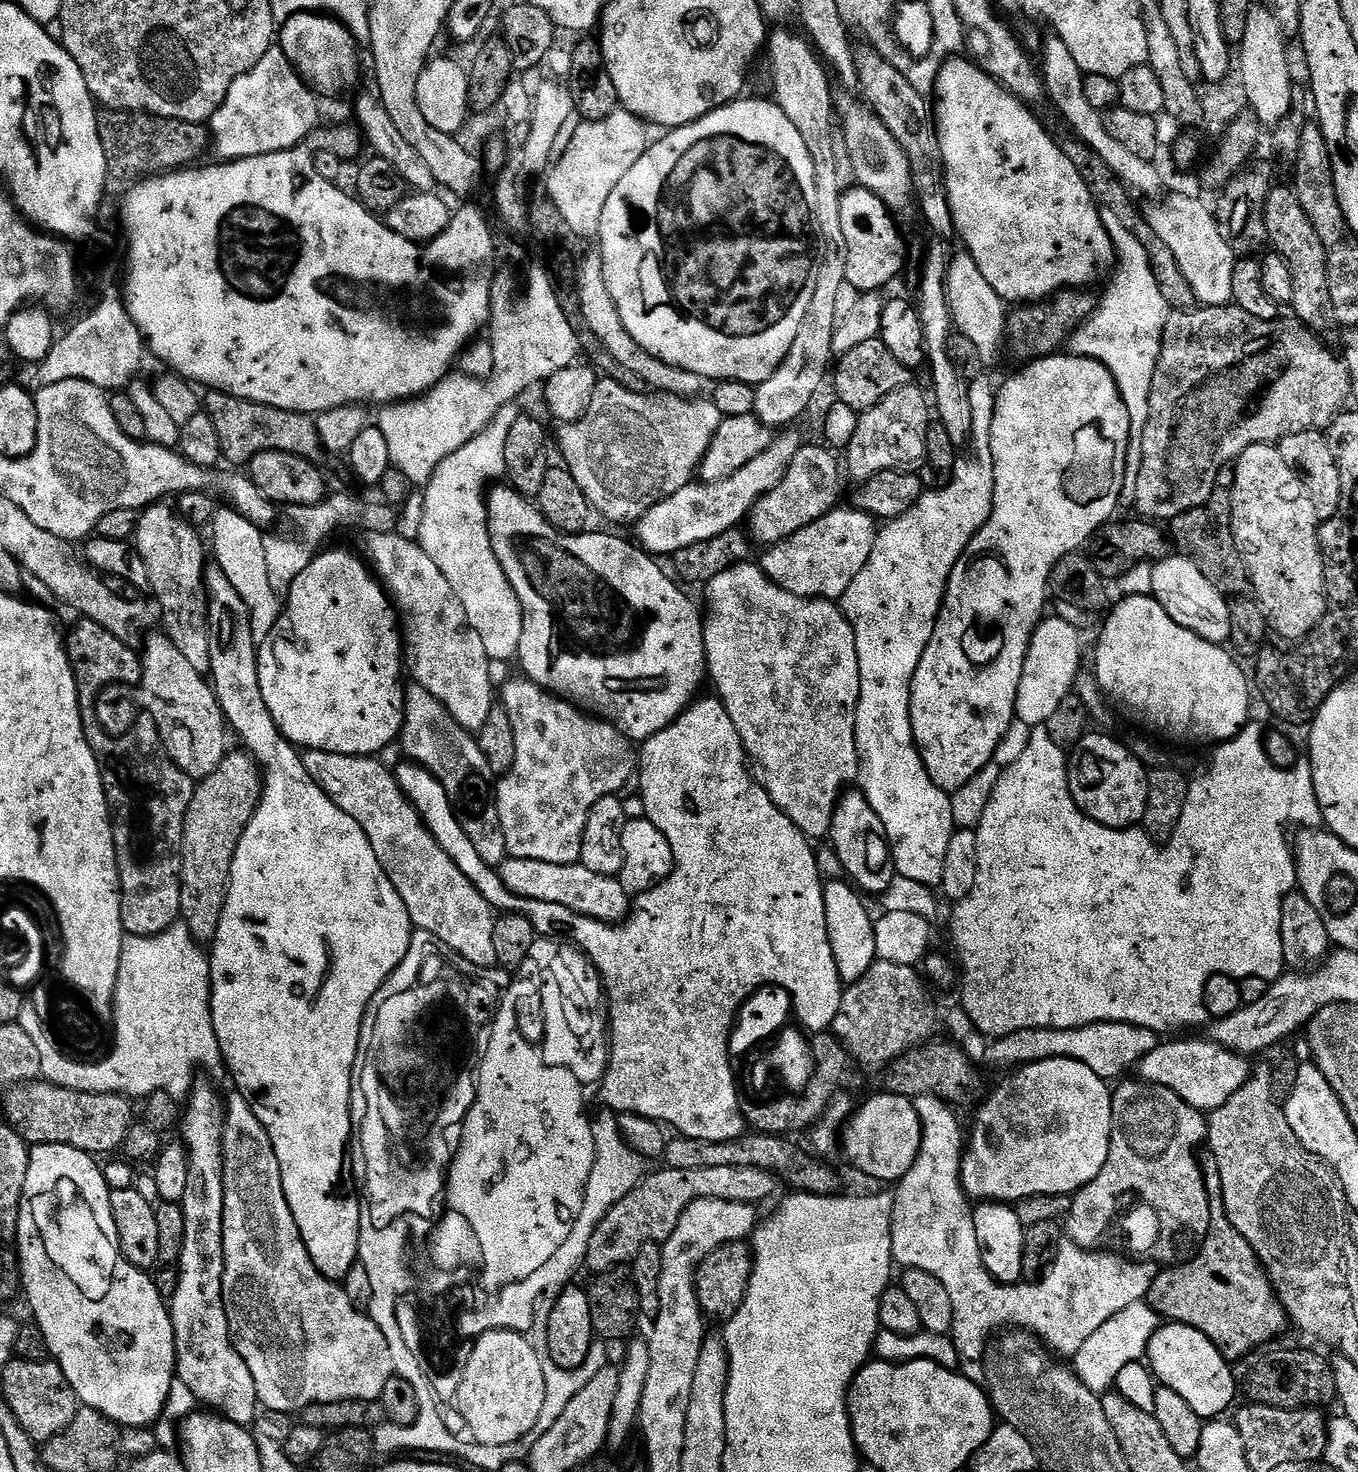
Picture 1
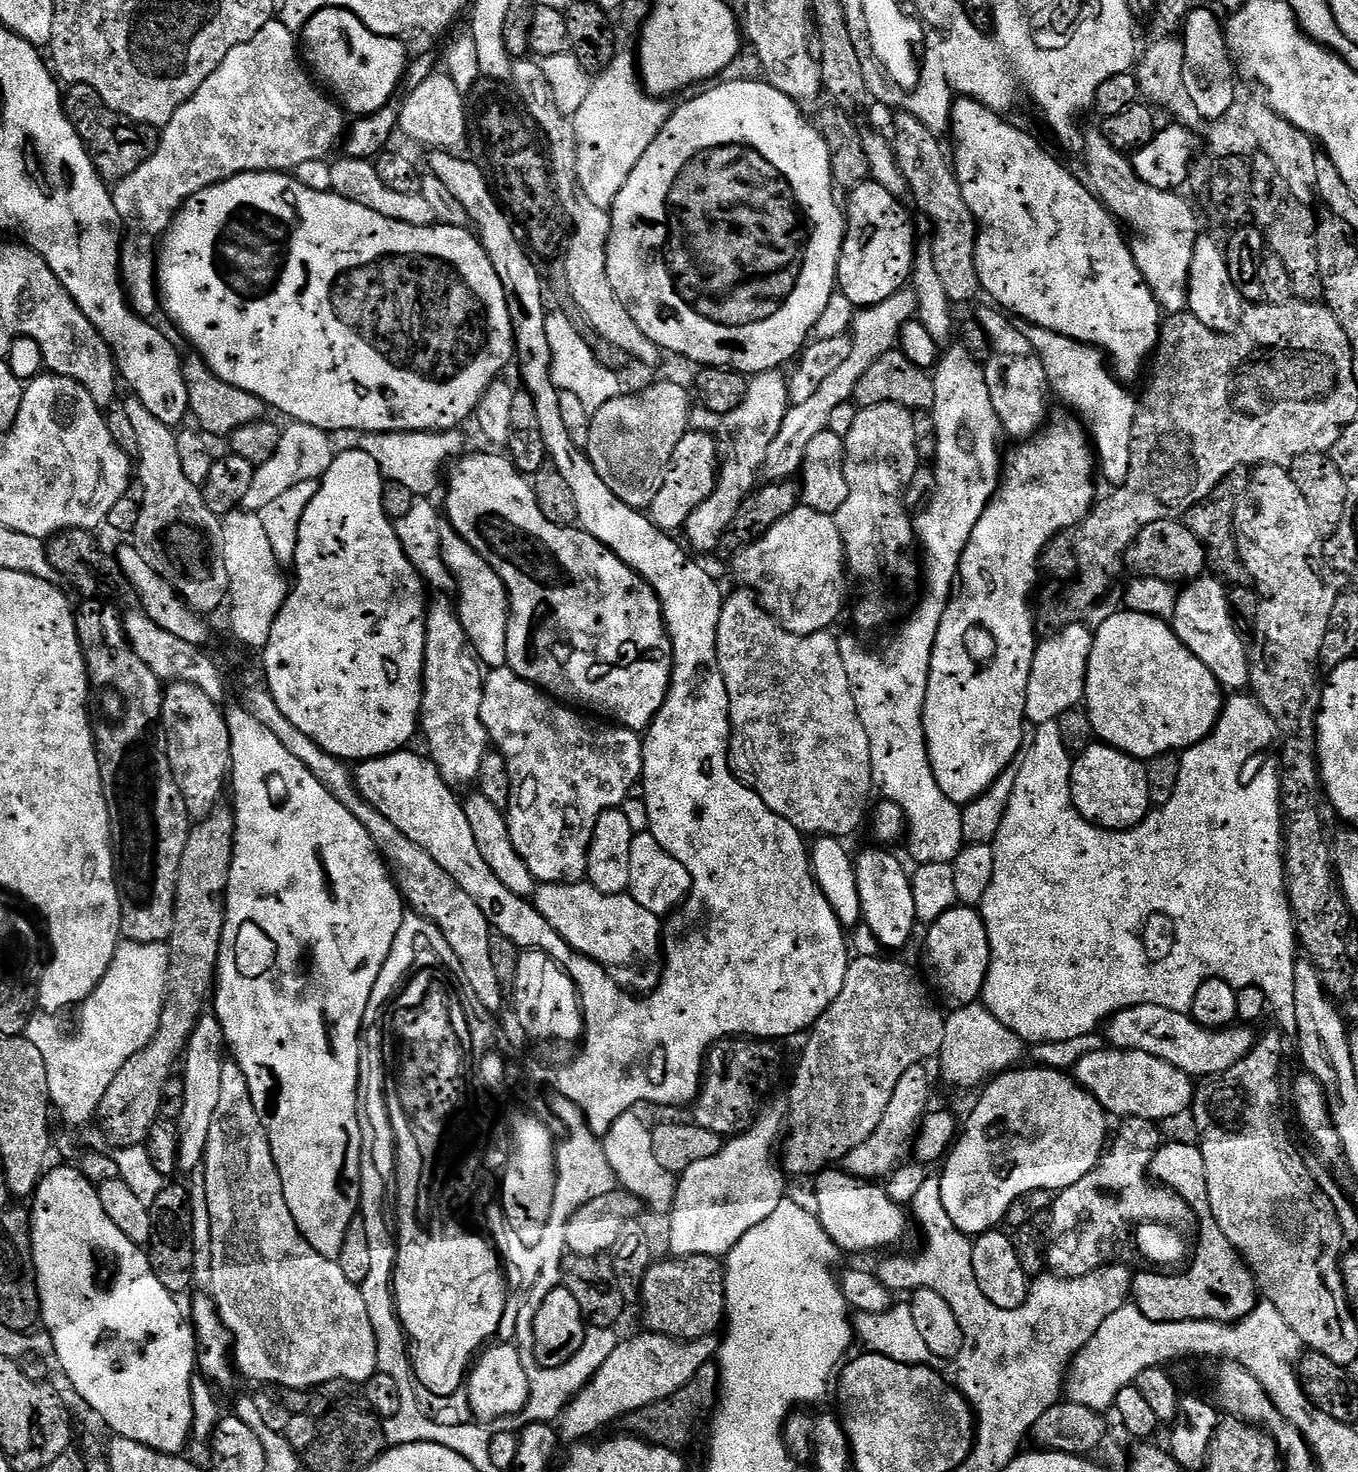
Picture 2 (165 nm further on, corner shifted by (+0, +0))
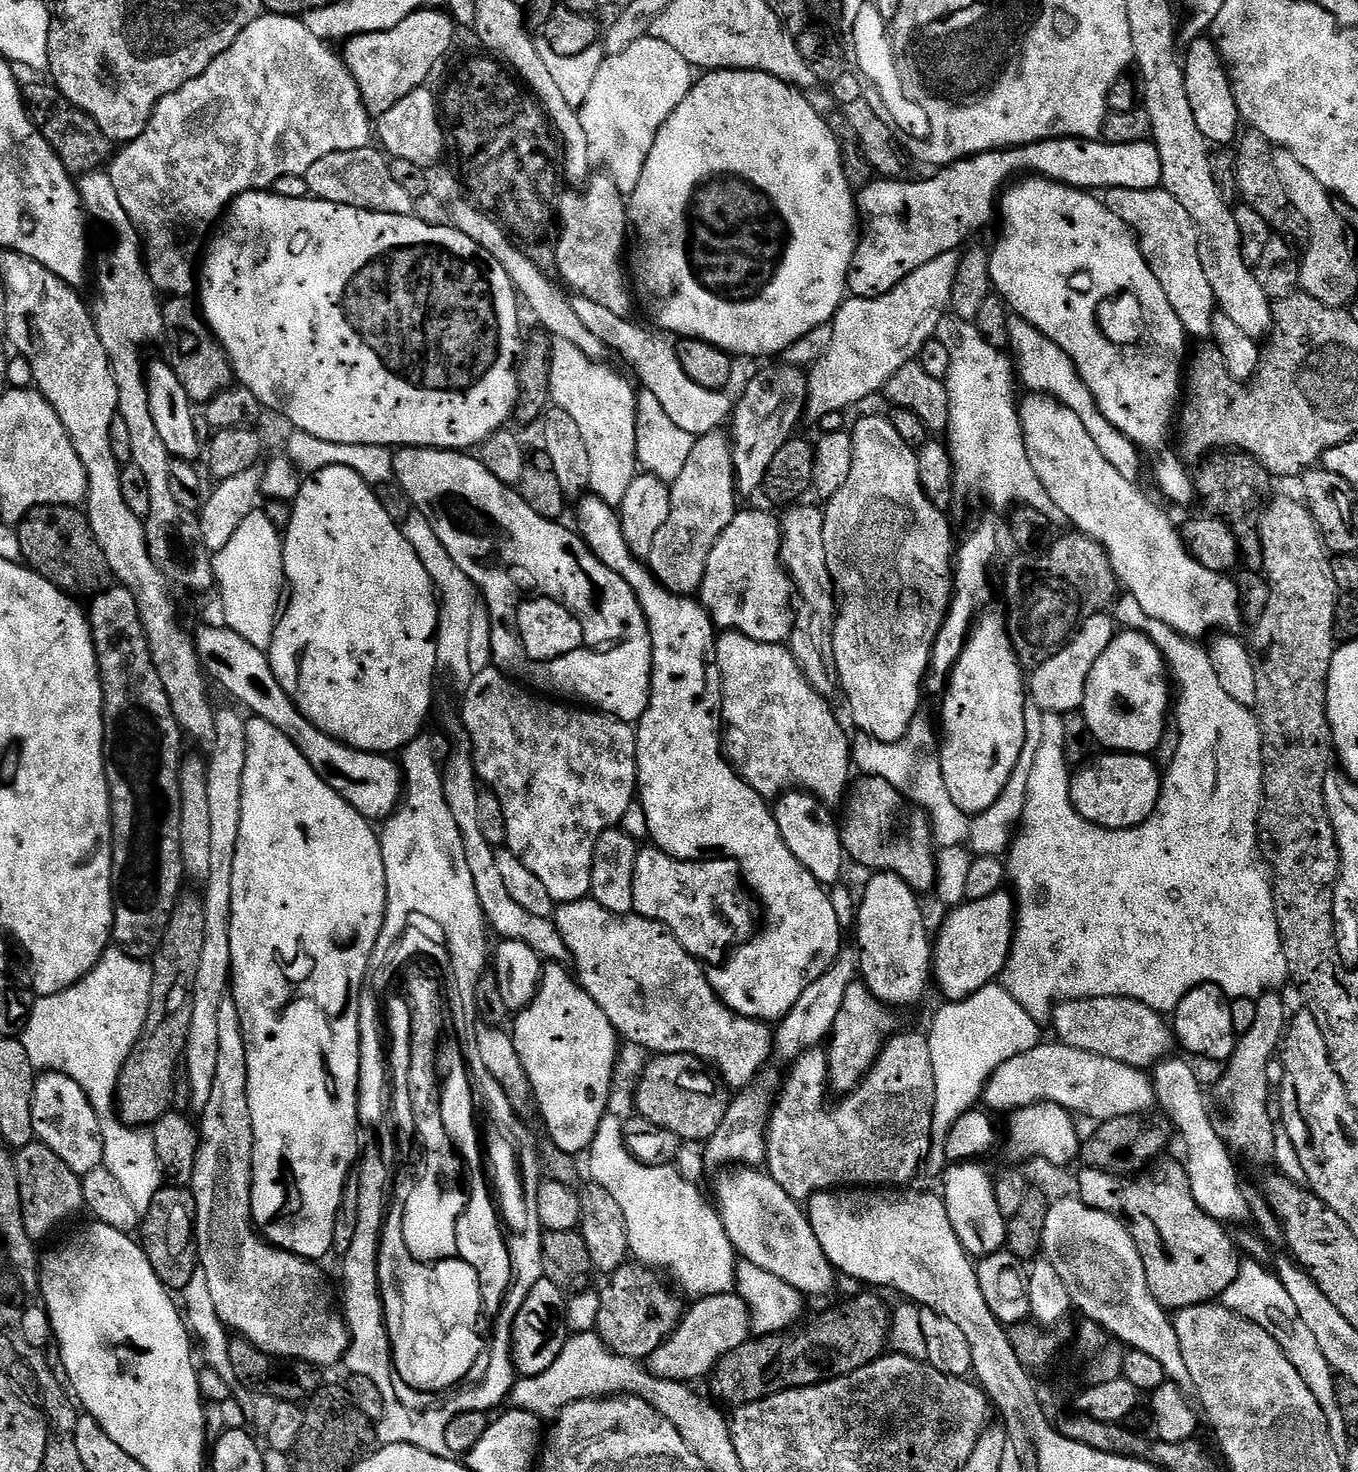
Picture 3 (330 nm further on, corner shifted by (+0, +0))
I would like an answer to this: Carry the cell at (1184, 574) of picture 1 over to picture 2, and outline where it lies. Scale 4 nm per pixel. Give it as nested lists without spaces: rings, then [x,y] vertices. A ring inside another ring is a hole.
[[[1204,574],[1199,579],[1191,581],[1185,592],[1176,597],[1176,609],[1170,619],[1172,631],[1178,639],[1197,656],[1214,674],[1221,689],[1234,688],[1236,692],[1245,689],[1250,683],[1249,659],[1250,654],[1244,644],[1237,621],[1232,614],[1232,607],[1228,605],[1228,594],[1225,585],[1220,585],[1219,579],[1211,580],[1210,575]]]

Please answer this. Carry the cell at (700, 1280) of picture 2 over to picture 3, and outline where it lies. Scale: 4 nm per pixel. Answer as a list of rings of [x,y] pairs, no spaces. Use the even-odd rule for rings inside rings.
[[[628,1262],[610,1276],[609,1284],[602,1289],[598,1334],[614,1354],[647,1361],[680,1325],[680,1300],[656,1276],[653,1269]]]

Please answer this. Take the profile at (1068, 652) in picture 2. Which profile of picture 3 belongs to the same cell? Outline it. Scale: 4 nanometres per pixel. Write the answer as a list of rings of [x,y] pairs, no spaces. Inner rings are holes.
[[[1099,614],[1084,619],[1064,647],[1060,648],[1049,660],[1042,662],[1031,673],[1031,703],[1033,700],[1040,707],[1041,713],[1067,714],[1083,709],[1086,682],[1090,678],[1090,670],[1094,670],[1094,662],[1098,662],[1098,658],[1102,658],[1102,650],[1106,650],[1113,635],[1114,621],[1111,615]]]

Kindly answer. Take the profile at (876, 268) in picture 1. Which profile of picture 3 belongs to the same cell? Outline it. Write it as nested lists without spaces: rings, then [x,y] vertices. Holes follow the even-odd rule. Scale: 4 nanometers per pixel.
[[[1065,138],[1063,140],[1040,140],[1036,144],[1023,144],[1021,148],[1002,148],[994,152],[978,152],[975,156],[967,157],[963,160],[954,160],[951,164],[941,167],[939,169],[940,172],[937,176],[932,176],[929,180],[908,180],[909,178],[901,178],[899,180],[889,180],[887,178],[876,178],[873,179],[871,182],[864,185],[863,188],[859,189],[858,192],[858,220],[862,227],[859,229],[858,232],[858,239],[856,241],[856,253],[854,254],[854,258],[852,259],[852,268],[848,272],[848,292],[851,293],[853,297],[859,298],[861,300],[869,300],[870,298],[878,298],[882,294],[886,294],[890,290],[894,290],[894,286],[898,286],[898,282],[902,282],[907,276],[910,274],[914,274],[914,270],[918,270],[918,266],[926,266],[926,262],[934,262],[934,258],[938,258],[938,254],[946,254],[947,252],[954,252],[957,251],[961,246],[959,244],[967,245],[969,243],[968,236],[972,236],[975,234],[979,228],[984,228],[987,226],[988,223],[991,222],[992,216],[994,220],[994,213],[997,211],[998,208],[998,197],[1001,195],[1002,189],[1011,181],[1013,178],[1020,178],[1023,177],[1025,174],[1035,174],[1037,177],[1052,180],[1055,184],[1067,184],[1070,188],[1078,188],[1081,190],[1097,190],[1096,188],[1100,188],[1099,190],[1107,190],[1110,188],[1121,188],[1122,190],[1150,190],[1151,188],[1159,189],[1161,187],[1160,179],[1162,178],[1162,164],[1160,159],[1158,158],[1158,150],[1156,149],[1155,144],[1149,142],[1148,140],[1143,140],[1142,142],[1134,142],[1133,144],[1105,144],[1103,139],[1097,138],[1094,140],[1078,140],[1075,138]]]

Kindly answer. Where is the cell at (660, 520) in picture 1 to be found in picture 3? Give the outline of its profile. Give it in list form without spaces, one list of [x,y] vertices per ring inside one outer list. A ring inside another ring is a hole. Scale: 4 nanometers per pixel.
[[[959,251],[938,254],[934,262],[926,262],[926,266],[918,266],[914,274],[907,276],[894,290],[882,294],[878,298],[861,300],[859,298],[845,299],[832,317],[832,337],[830,350],[817,364],[813,364],[808,377],[808,403],[806,405],[807,419],[818,422],[831,412],[844,412],[851,404],[860,404],[872,395],[879,393],[884,383],[902,370],[902,366],[913,363],[919,357],[920,351],[928,340],[936,335],[938,322],[949,311],[952,302],[952,286],[958,274],[961,253]]]

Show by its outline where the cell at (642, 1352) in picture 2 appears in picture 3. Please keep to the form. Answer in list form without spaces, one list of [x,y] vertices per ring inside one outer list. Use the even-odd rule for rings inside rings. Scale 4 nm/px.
[[[735,1291],[727,1292],[726,1294],[722,1294],[721,1296],[701,1296],[699,1299],[695,1301],[696,1304],[693,1306],[692,1309],[685,1311],[683,1313],[680,1325],[676,1328],[676,1331],[672,1333],[671,1336],[668,1337],[667,1340],[665,1340],[662,1347],[656,1351],[656,1353],[652,1356],[649,1356],[646,1364],[647,1367],[650,1369],[651,1372],[653,1372],[654,1375],[660,1376],[664,1380],[679,1380],[681,1382],[697,1382],[696,1380],[700,1380],[709,1375],[715,1369],[716,1365],[720,1363],[720,1360],[722,1358],[726,1358],[728,1354],[732,1350],[738,1350],[738,1346],[742,1346],[746,1341],[749,1340],[749,1338],[753,1335],[752,1331],[752,1311],[748,1308],[747,1302],[745,1302],[744,1299],[739,1296]]]

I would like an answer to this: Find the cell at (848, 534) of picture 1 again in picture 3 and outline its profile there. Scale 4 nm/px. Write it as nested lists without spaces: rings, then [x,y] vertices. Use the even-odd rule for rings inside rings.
[[[737,511],[706,562],[698,599],[720,630],[735,630],[754,642],[784,644],[794,627],[794,589],[780,559],[782,524],[768,512]]]

